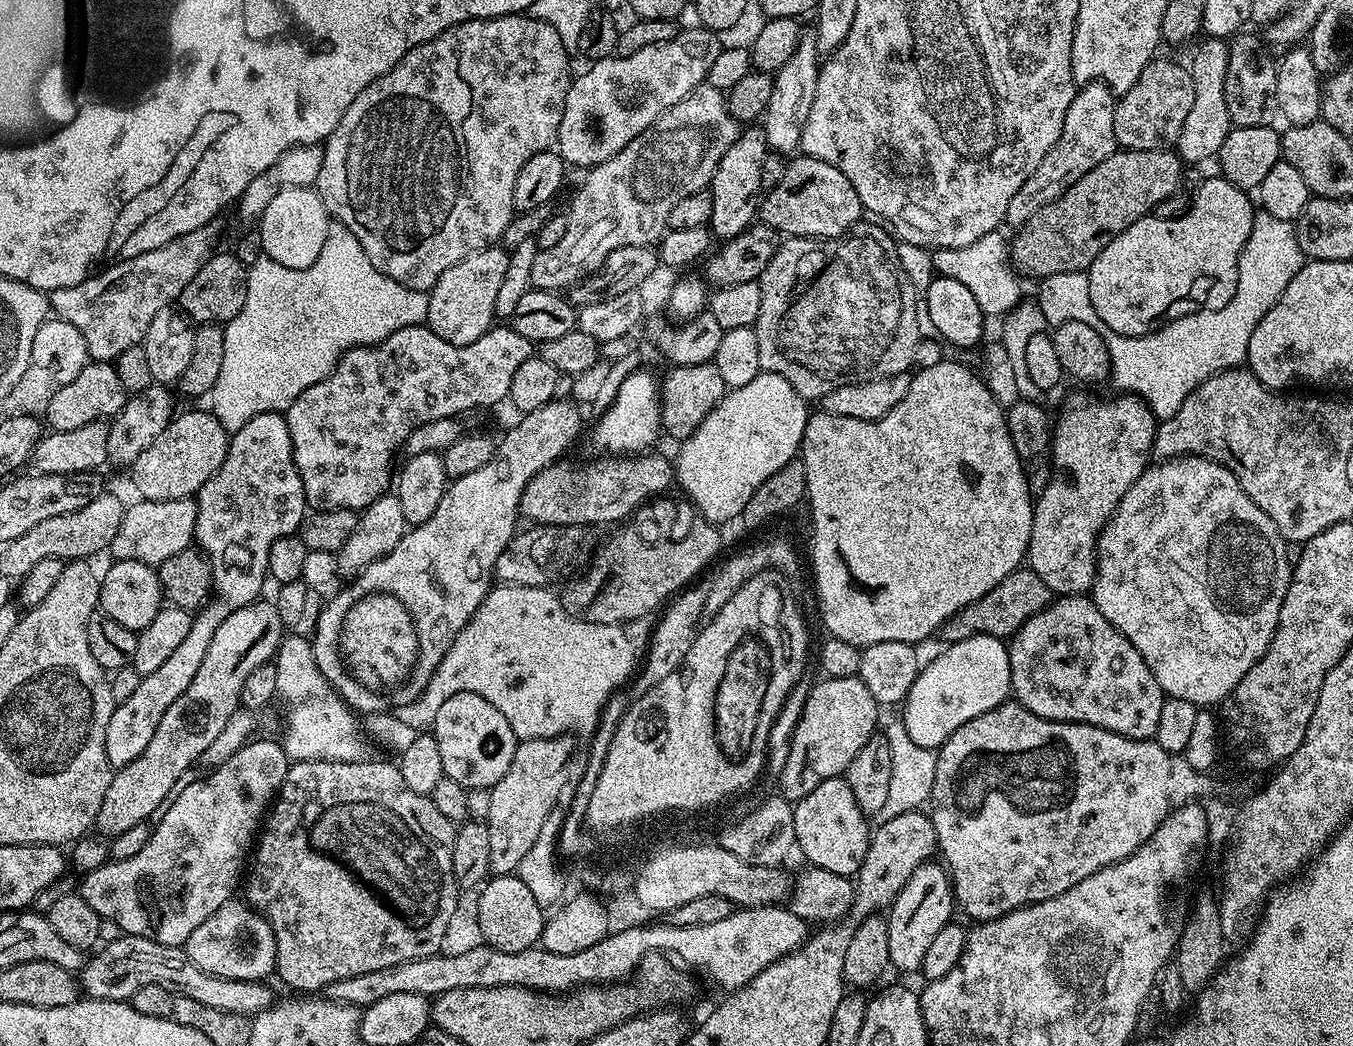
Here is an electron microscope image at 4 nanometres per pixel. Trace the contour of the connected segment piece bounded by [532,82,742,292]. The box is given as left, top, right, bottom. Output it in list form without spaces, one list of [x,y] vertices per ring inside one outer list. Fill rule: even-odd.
[[[705,82],[700,87],[695,88],[689,96],[682,98],[682,102],[678,102],[670,110],[666,110],[666,114],[662,114],[649,128],[642,130],[642,134],[638,134],[638,138],[634,138],[623,150],[618,154],[614,154],[614,158],[610,158],[606,162],[596,165],[595,168],[587,169],[588,196],[574,197],[572,205],[566,209],[569,222],[566,234],[562,237],[562,242],[558,242],[558,246],[539,249],[537,257],[534,258],[532,288],[540,288],[543,292],[560,292],[561,290],[571,289],[572,285],[580,283],[581,280],[587,280],[589,276],[592,276],[599,270],[606,262],[606,258],[610,254],[614,254],[614,250],[622,250],[622,246],[655,245],[668,228],[670,210],[674,210],[674,206],[678,206],[678,202],[682,202],[682,198],[686,198],[695,192],[705,191],[711,185],[712,179],[714,178],[714,170],[718,168],[718,162],[722,160],[722,154],[726,154],[726,150],[730,150],[730,146],[739,138],[741,131],[741,125],[738,123],[736,117],[728,110],[725,93],[721,89],[712,88]]]

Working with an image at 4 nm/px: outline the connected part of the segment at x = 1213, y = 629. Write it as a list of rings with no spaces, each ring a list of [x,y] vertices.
[[[1178,456],[1174,460],[1161,460],[1144,469],[1144,473],[1126,490],[1126,494],[1118,502],[1114,514],[1108,524],[1100,532],[1096,543],[1096,577],[1092,583],[1090,599],[1102,610],[1102,618],[1110,622],[1128,639],[1142,654],[1150,674],[1158,682],[1165,697],[1186,698],[1186,702],[1197,706],[1219,705],[1232,695],[1234,686],[1242,682],[1242,678],[1256,664],[1262,654],[1270,646],[1274,638],[1274,630],[1278,626],[1278,614],[1282,610],[1282,602],[1286,598],[1288,584],[1292,581],[1293,565],[1288,564],[1286,541],[1270,522],[1270,518],[1252,501],[1250,494],[1242,490],[1238,478],[1226,466],[1216,460],[1205,460],[1202,456]]]

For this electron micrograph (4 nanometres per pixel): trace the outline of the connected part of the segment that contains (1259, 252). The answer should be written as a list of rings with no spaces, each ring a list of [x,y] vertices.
[[[1263,210],[1256,212],[1256,217],[1250,230],[1250,238],[1246,238],[1246,246],[1238,258],[1238,286],[1234,298],[1213,312],[1191,312],[1177,320],[1170,320],[1160,325],[1154,332],[1145,336],[1127,336],[1110,330],[1110,326],[1100,324],[1101,335],[1109,348],[1111,364],[1111,383],[1116,383],[1121,393],[1135,394],[1148,404],[1149,410],[1156,415],[1157,421],[1169,420],[1186,402],[1186,398],[1202,382],[1206,382],[1214,374],[1223,372],[1226,368],[1241,367],[1248,359],[1250,334],[1254,334],[1254,326],[1262,322],[1262,318],[1282,298],[1282,290],[1290,286],[1290,278],[1298,274],[1298,270],[1306,262],[1302,246],[1298,246],[1296,229],[1293,221],[1274,218],[1274,214]]]

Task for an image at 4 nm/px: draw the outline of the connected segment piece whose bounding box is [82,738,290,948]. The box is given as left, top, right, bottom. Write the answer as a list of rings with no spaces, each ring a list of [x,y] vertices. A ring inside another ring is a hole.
[[[256,738],[243,744],[225,764],[211,769],[205,780],[185,783],[171,797],[142,850],[124,859],[109,859],[108,863],[83,873],[84,900],[94,906],[101,920],[118,922],[121,933],[150,938],[171,948],[187,945],[190,934],[194,934],[214,910],[237,895],[236,887],[239,884],[241,887],[254,848],[254,837],[261,831],[262,821],[275,801],[289,767],[290,757],[283,743]]]

